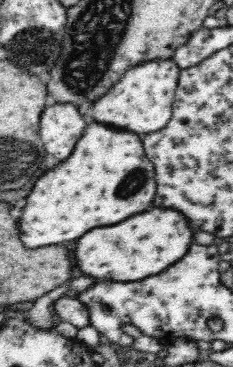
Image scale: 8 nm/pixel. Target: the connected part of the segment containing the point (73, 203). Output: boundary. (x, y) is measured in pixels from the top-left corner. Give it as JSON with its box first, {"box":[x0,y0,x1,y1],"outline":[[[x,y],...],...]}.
{"box":[19,122,155,248],"outline":[[[93,122],[85,128],[85,134],[77,142],[73,154],[53,170],[45,172],[33,186],[23,218],[19,220],[21,240],[27,248],[41,248],[51,244],[63,244],[69,240],[81,238],[85,232],[97,226],[117,224],[133,214],[145,212],[155,198],[155,168],[145,156],[141,138],[127,130],[117,130],[99,122]]]}

